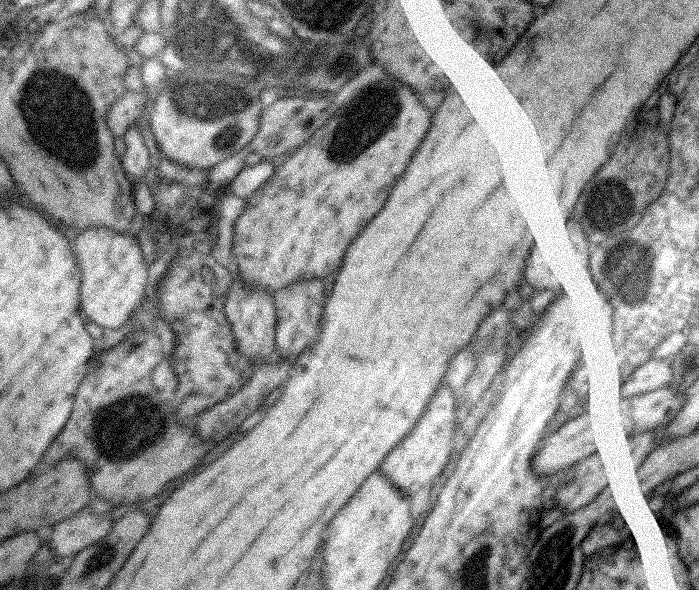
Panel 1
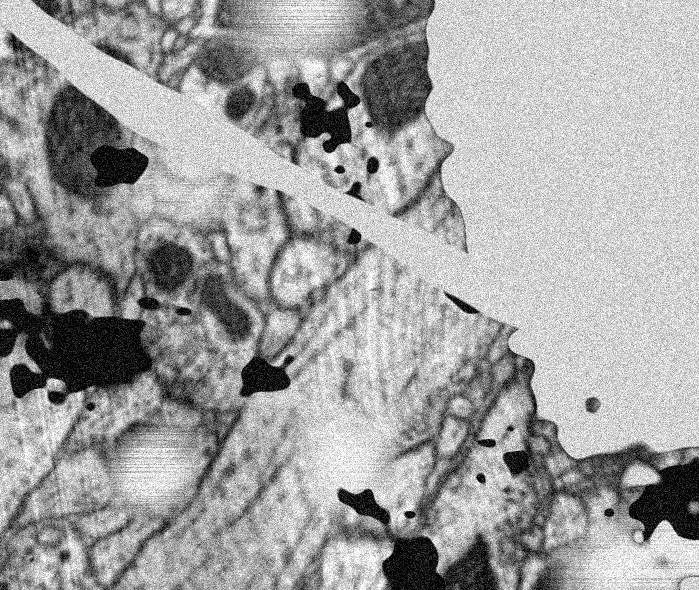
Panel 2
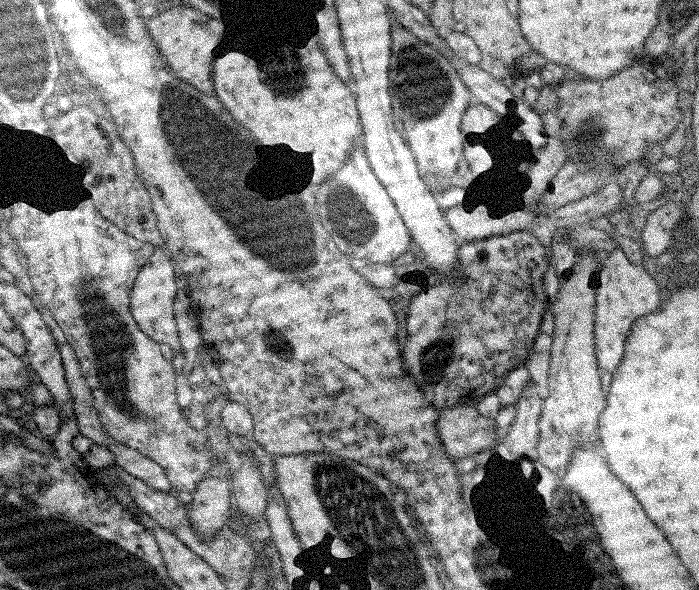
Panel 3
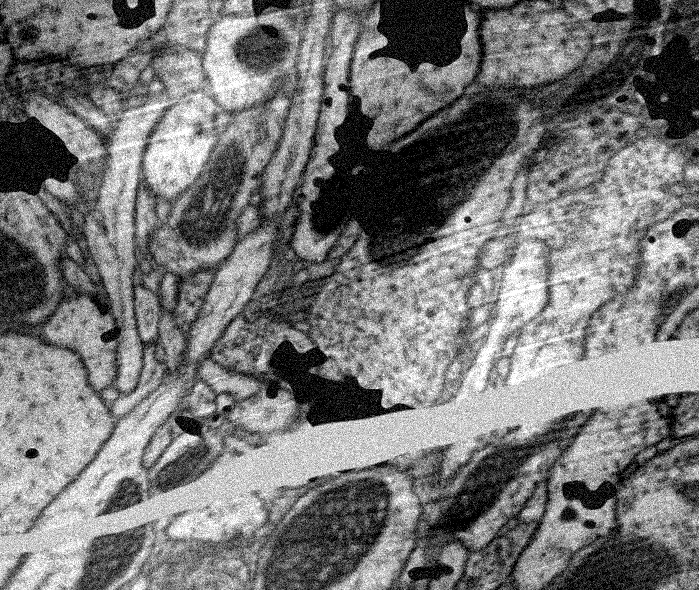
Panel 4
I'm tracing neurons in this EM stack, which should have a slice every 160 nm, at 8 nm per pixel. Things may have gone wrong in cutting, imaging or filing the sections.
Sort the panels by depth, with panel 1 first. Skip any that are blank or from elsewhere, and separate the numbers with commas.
1, 2, 3, 4

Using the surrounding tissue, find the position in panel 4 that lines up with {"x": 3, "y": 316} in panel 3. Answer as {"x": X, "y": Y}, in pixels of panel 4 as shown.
{"x": 690, "y": 287}

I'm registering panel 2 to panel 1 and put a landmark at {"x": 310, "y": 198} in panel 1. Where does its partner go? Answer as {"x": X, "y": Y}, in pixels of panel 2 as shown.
{"x": 352, "y": 171}

